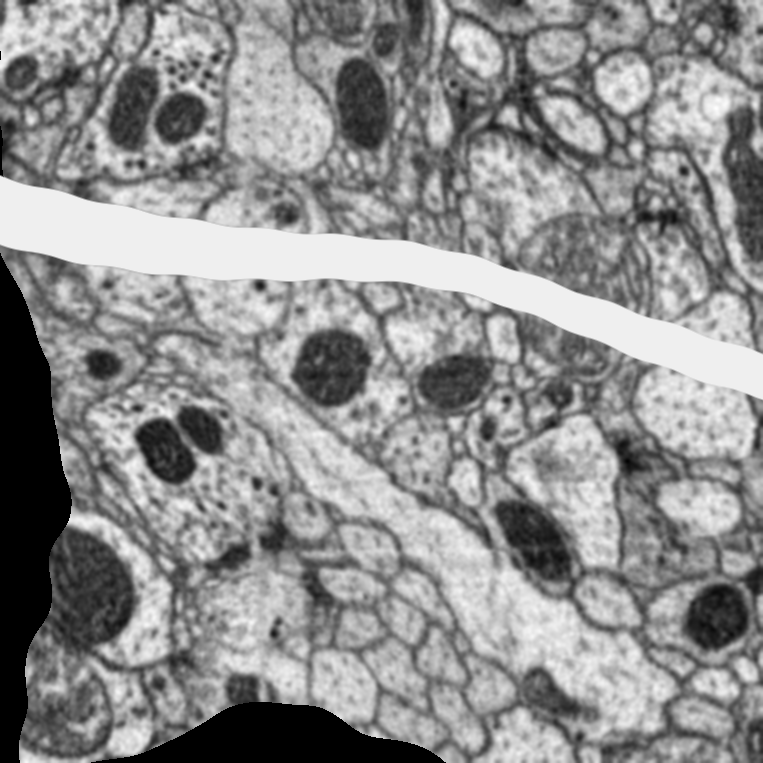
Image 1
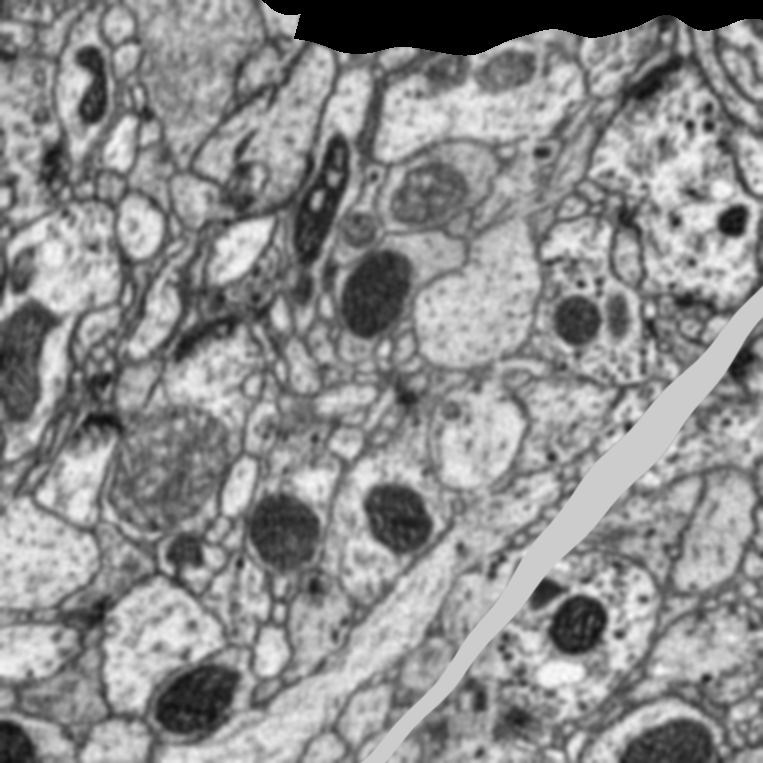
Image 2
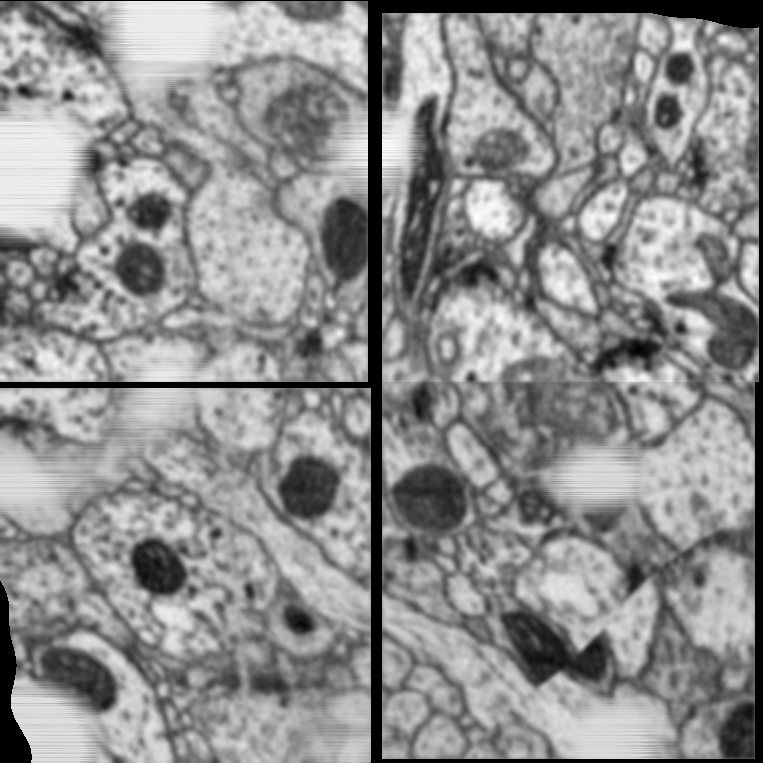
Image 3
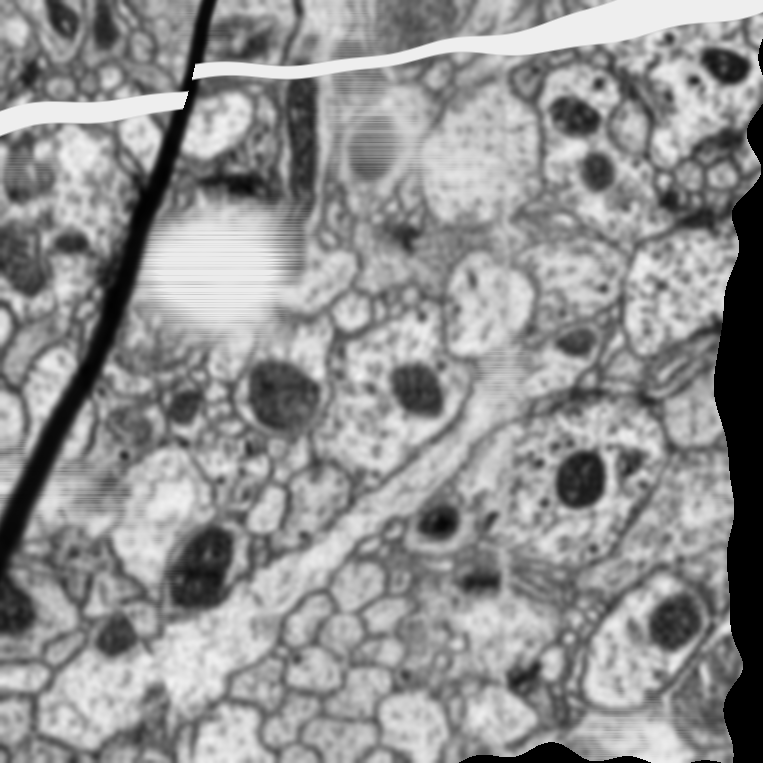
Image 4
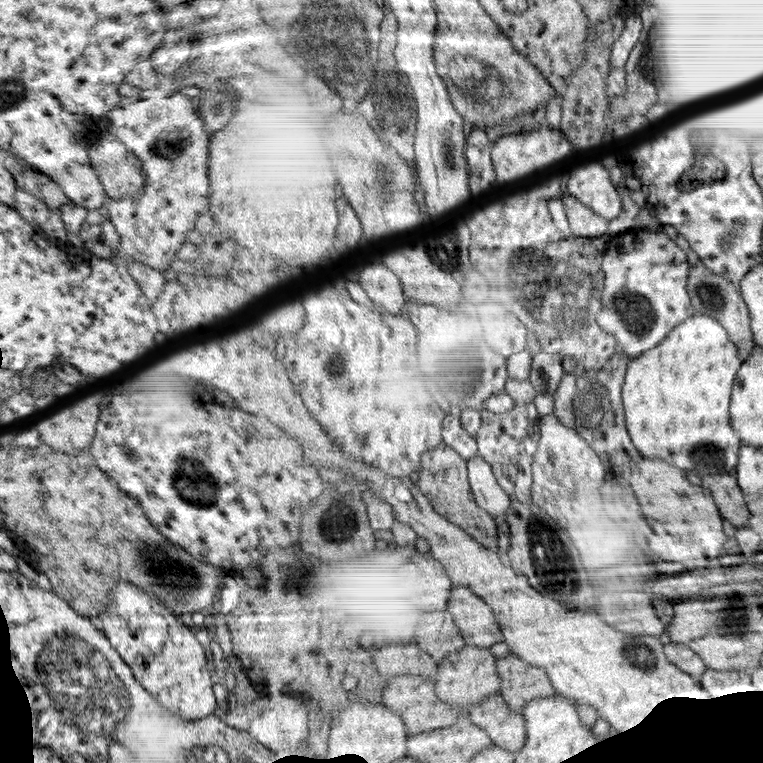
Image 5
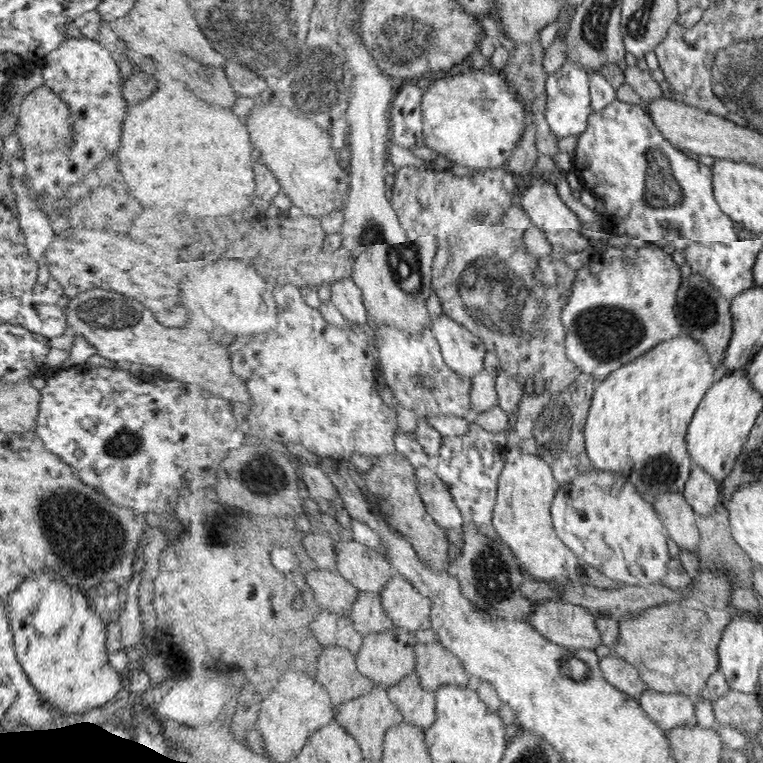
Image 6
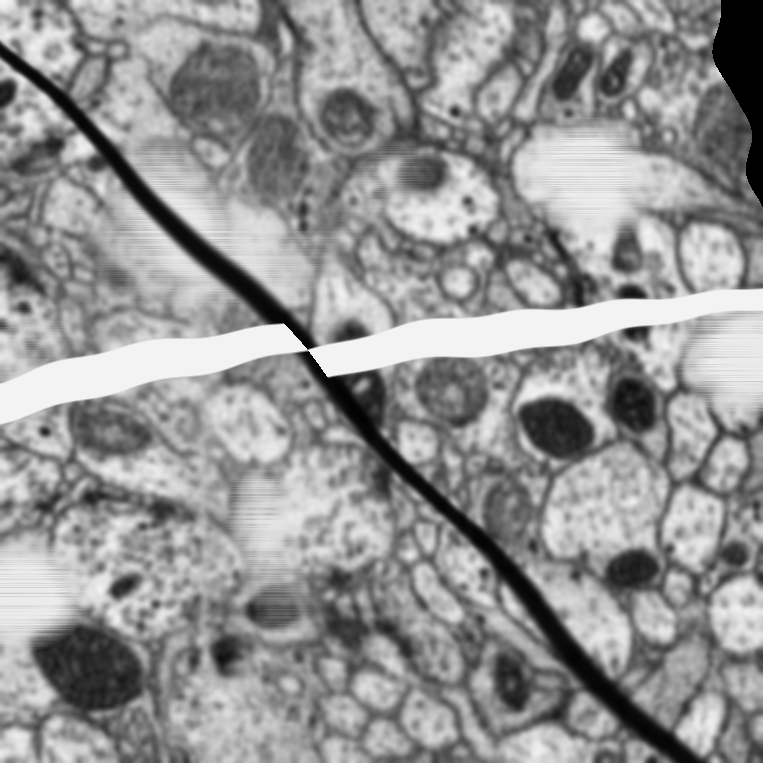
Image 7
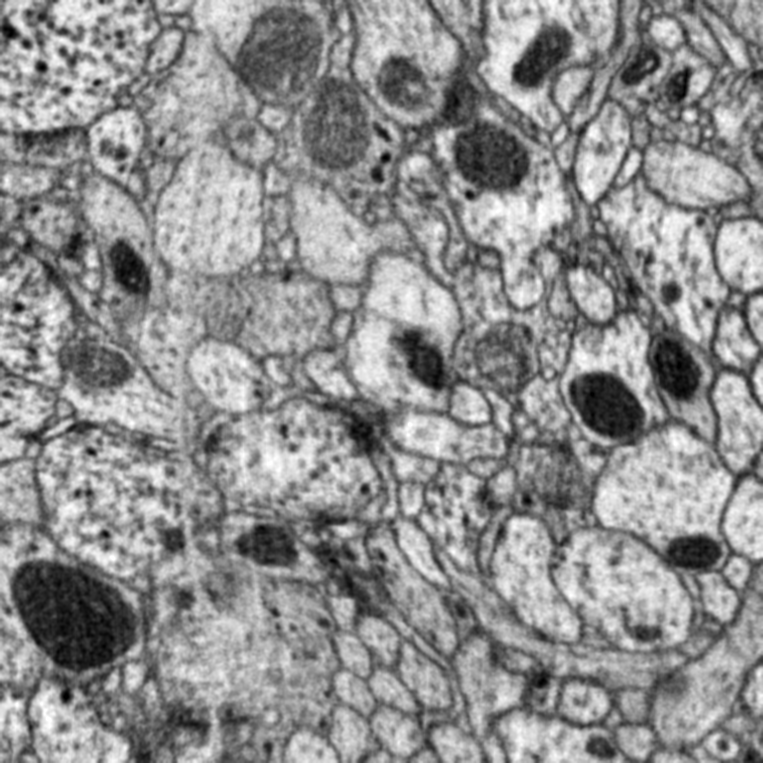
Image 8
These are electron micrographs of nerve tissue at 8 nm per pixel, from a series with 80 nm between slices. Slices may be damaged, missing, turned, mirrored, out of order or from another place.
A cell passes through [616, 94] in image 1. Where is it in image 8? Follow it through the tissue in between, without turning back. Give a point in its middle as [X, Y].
[606, 143]

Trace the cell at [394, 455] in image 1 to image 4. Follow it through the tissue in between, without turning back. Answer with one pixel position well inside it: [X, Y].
[322, 491]

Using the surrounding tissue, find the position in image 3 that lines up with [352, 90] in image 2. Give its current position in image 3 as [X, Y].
[427, 48]

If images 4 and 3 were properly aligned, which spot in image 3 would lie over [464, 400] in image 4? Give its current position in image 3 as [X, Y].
[265, 494]

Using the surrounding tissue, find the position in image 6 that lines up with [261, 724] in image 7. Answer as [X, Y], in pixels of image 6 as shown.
[258, 602]

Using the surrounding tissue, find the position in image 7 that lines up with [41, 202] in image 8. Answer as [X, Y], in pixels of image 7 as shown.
[11, 211]

